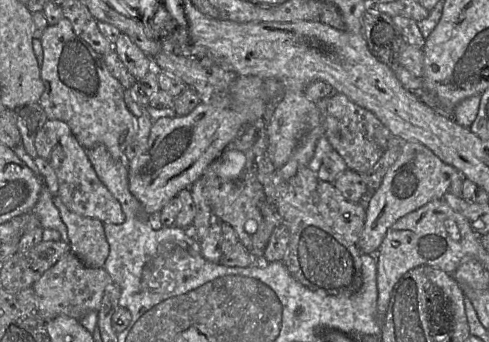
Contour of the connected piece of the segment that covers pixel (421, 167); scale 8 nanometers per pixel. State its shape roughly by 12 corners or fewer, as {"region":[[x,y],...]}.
{"region":[[404,142],[357,243],[376,253],[393,223],[442,198],[460,172]]}

